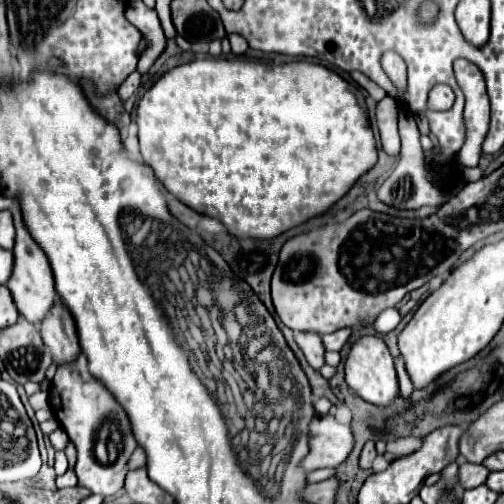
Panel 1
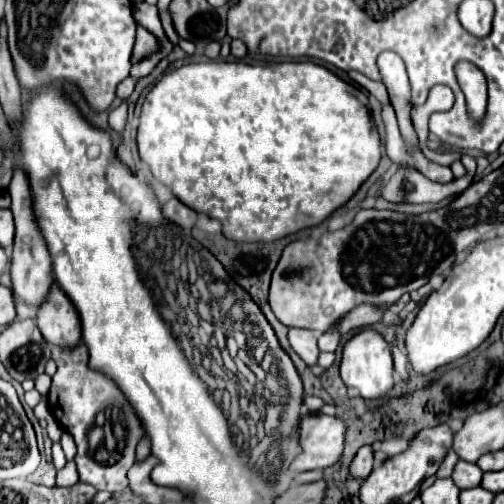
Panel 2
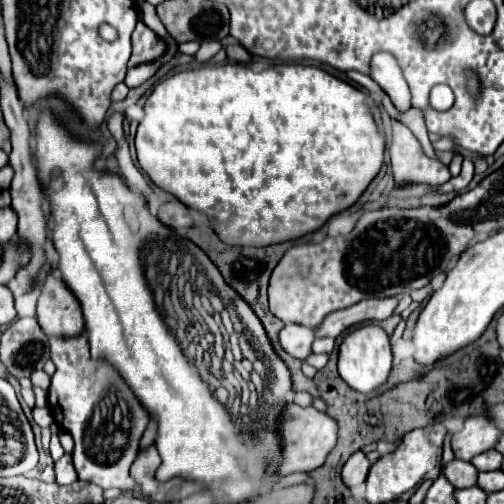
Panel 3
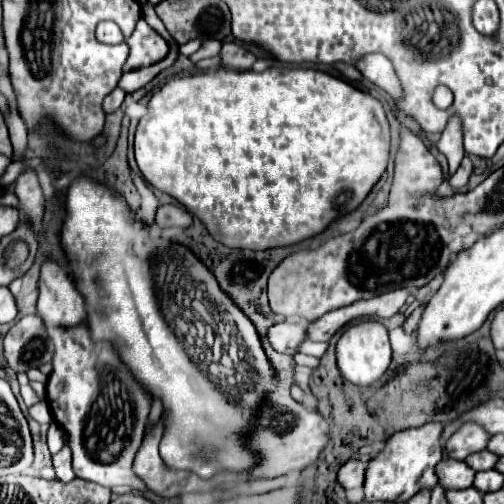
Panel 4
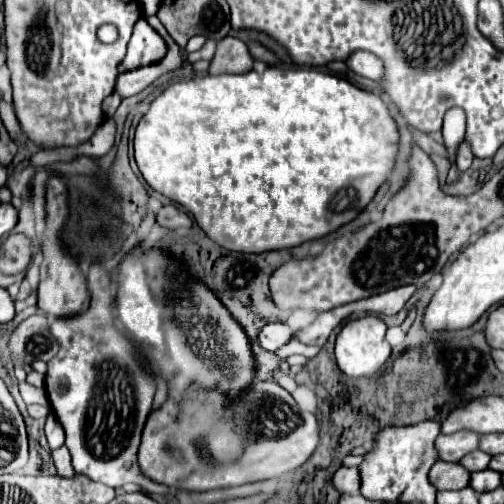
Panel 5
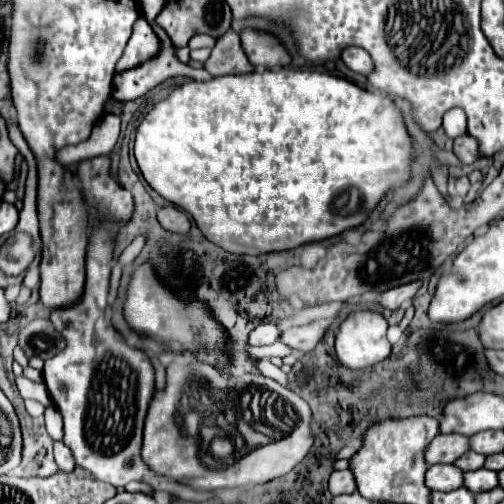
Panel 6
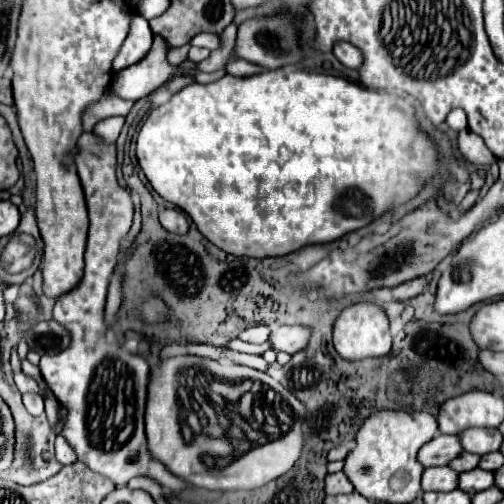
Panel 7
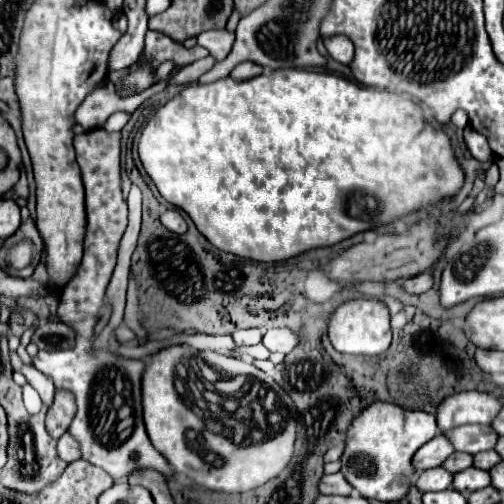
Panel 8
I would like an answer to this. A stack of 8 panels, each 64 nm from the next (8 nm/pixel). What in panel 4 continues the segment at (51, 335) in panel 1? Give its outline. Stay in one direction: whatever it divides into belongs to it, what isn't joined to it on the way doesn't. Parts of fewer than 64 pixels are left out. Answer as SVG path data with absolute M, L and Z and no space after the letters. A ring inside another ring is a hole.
M46 260L40 274L38 314L46 326L74 328L86 320L84 300L76 290L68 272Z

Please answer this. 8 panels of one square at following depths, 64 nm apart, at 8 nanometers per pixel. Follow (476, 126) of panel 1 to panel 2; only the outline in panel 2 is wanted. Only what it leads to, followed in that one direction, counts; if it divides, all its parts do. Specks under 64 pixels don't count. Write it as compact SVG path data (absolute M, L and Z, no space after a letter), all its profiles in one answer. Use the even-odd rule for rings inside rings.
M472 62L456 64L456 78L466 96L469 114L476 121L481 121L486 112L488 94L486 94L486 78ZM462 154L461 162L468 170L468 176L464 178L454 178L448 184L438 184L422 176L422 172L416 172L416 168L400 166L394 176L384 184L382 188L382 198L388 202L410 202L410 204L422 204L422 202L440 202L448 196L460 194L474 176L476 170L475 159L468 154ZM472 162L472 164L468 164Z

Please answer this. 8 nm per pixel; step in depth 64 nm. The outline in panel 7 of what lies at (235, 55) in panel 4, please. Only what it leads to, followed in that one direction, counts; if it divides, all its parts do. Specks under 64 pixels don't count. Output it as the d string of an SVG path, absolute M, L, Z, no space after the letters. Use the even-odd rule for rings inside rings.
M230 24L222 32L220 38L222 38L222 46L218 50L210 52L210 56L198 64L198 70L203 72L224 70L226 74L232 74L232 76L252 76L252 74L262 72L260 66L246 60L240 60L234 54L234 38L236 38L236 26L234 24Z

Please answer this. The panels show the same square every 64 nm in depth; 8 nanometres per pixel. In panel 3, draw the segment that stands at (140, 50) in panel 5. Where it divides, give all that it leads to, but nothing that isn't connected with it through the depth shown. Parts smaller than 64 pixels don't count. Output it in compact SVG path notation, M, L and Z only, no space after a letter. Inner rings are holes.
M141 20L136 24L136 30L132 34L132 56L130 56L130 66L144 64L150 60L156 60L164 52L166 44L146 28Z

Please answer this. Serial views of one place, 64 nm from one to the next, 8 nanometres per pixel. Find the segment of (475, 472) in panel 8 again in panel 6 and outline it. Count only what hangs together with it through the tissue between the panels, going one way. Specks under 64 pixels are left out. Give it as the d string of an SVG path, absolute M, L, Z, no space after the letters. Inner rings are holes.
M486 468L474 470L474 472L466 472L464 474L464 486L468 490L472 490L474 494L484 492L484 490L492 490L498 486L498 474Z

